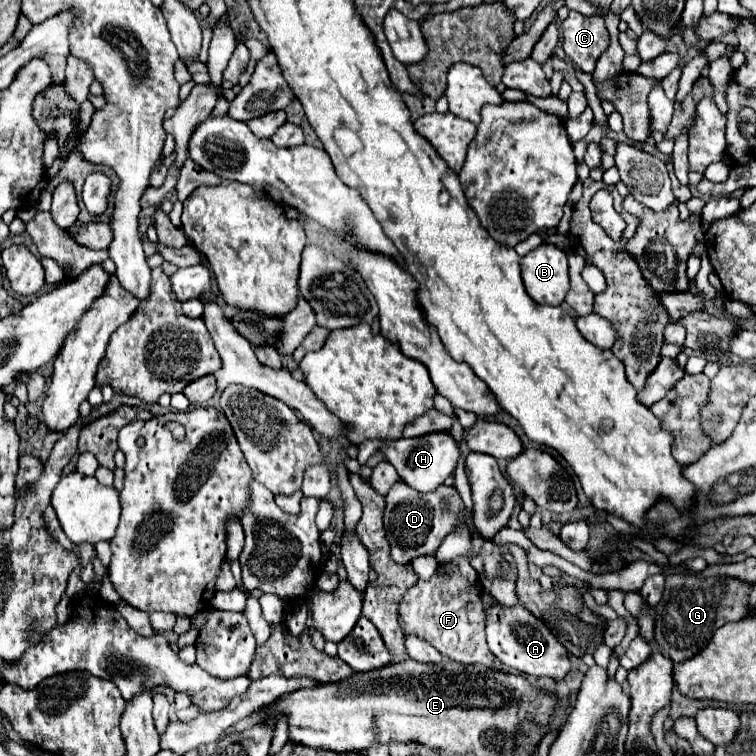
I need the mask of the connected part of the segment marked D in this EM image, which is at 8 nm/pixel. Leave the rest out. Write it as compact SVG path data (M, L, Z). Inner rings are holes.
M397 482L387 494L385 508L385 532L391 546L391 558L397 564L409 564L417 556L433 556L441 546L443 538L455 528L461 510L465 508L461 494L455 486L441 484L433 492L415 492L411 486ZM447 498L451 502L449 512L441 512L441 500Z

